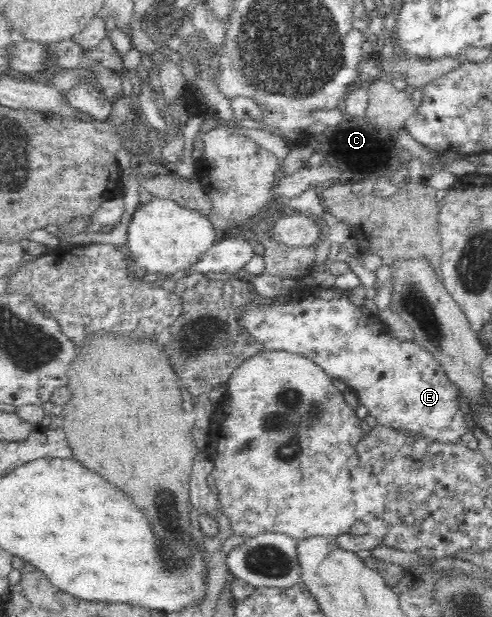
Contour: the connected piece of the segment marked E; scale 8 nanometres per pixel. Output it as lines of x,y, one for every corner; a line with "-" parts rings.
334,286
317,289
303,301
280,303
275,300
271,308
250,310
245,317
241,317
245,330
263,343
265,350
300,353
320,365
329,375
347,383
357,395
359,404
368,409
368,415
375,417
378,425
396,429
405,435
427,437
441,443
460,443
471,423
461,408
463,397
460,389
449,379
441,362
428,349
415,342
394,338
383,330
379,332
379,325
374,338
373,329
367,323
369,321
365,309
353,305
349,300
349,293

